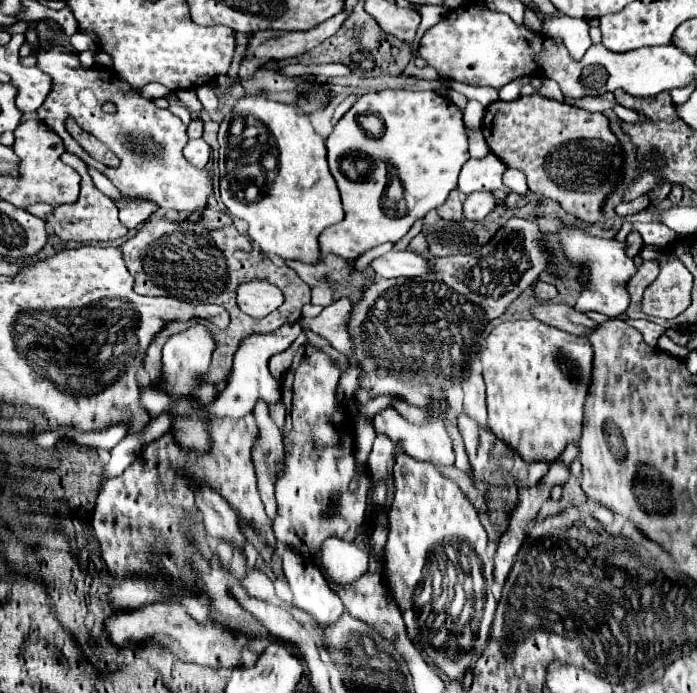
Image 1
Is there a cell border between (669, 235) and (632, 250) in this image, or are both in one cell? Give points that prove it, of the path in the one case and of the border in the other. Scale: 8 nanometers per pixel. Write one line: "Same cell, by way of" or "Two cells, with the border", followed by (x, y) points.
Two cells, with the border (626, 242), (627, 236), (629, 236), (629, 234), (632, 231), (636, 231), (641, 234), (644, 244)

